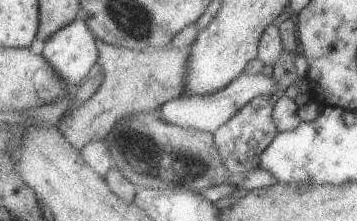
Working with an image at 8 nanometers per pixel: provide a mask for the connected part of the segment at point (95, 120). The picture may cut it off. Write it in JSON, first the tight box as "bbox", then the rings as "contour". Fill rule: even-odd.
{"bbox":[58,40,193,150],"contour":[[[100,40],[98,46],[104,72],[102,84],[87,102],[69,112],[70,115],[58,125],[72,146],[80,150],[88,143],[106,138],[123,118],[138,113],[158,112],[164,103],[182,97],[187,92],[186,78],[193,53],[191,46],[150,47],[137,51]]]}

